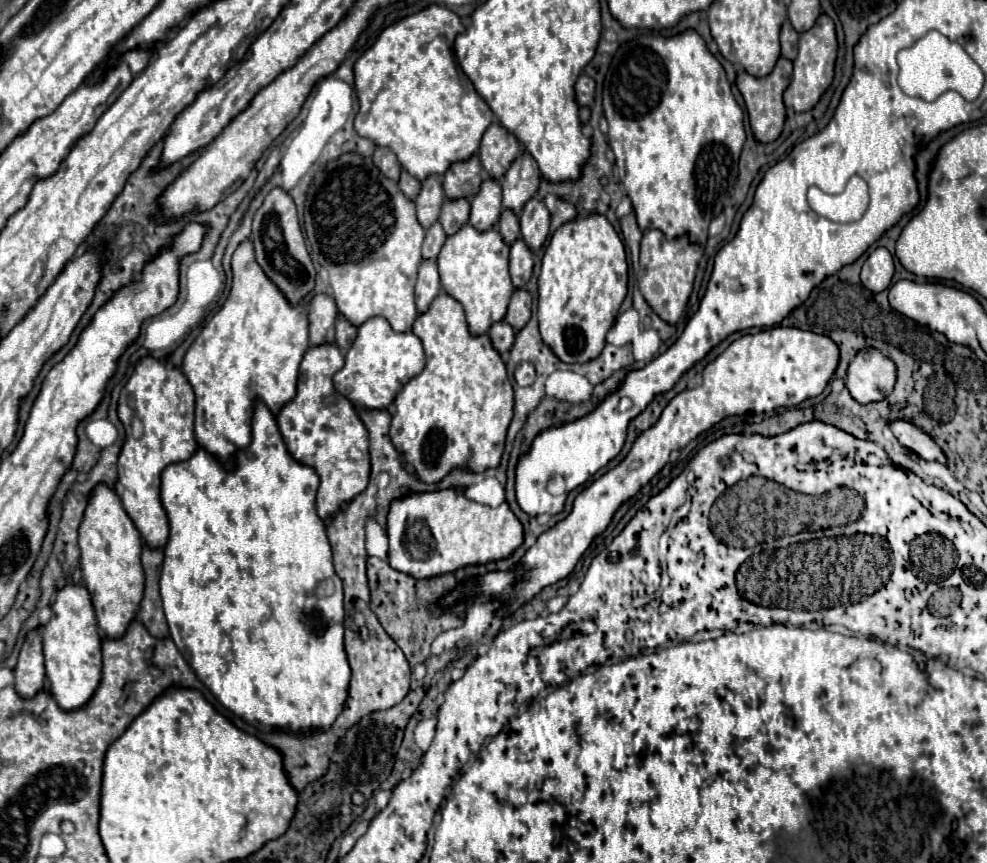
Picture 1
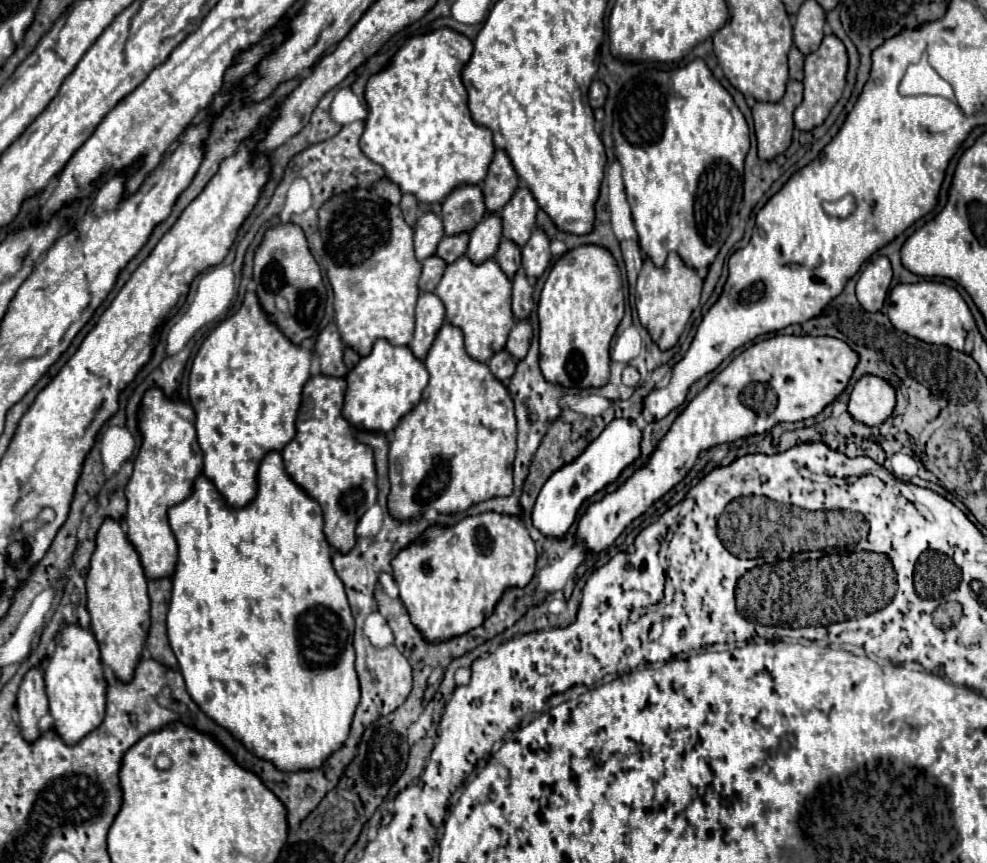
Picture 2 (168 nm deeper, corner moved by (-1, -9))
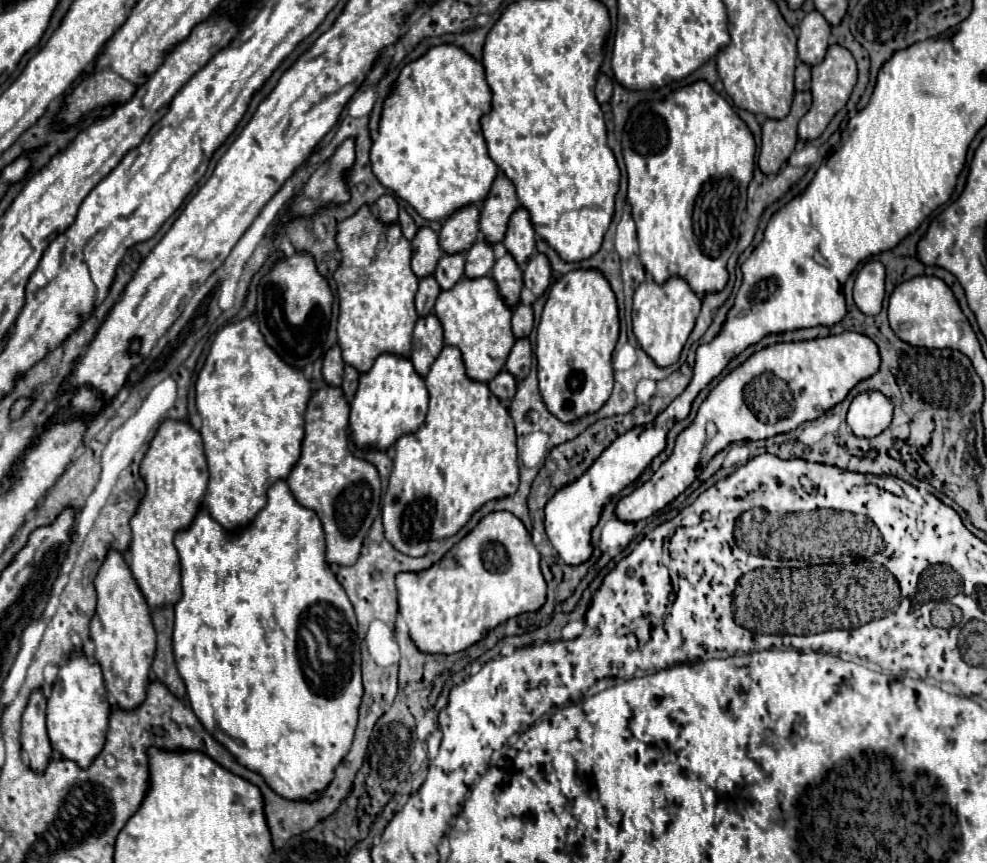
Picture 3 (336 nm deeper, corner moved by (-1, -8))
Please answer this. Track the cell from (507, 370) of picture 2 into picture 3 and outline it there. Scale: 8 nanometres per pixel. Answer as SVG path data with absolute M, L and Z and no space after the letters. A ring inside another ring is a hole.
M501 371L495 379L491 379L489 383L489 389L491 393L503 401L503 403L509 403L513 397L515 397L515 391L517 391L517 381L513 375L509 375L507 371Z

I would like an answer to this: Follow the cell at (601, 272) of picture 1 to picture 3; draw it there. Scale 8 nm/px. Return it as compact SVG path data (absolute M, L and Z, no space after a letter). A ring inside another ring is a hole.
M569 271L553 283L537 329L537 377L541 399L551 415L573 423L599 411L613 389L611 353L619 337L615 293L607 279L591 271Z

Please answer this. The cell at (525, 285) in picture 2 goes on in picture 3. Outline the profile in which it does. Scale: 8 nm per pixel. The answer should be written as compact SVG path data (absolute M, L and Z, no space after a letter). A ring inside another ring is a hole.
M519 303L513 309L511 325L513 325L515 339L527 339L529 333L531 333L531 329L533 329L533 309L531 307L525 307L523 303Z

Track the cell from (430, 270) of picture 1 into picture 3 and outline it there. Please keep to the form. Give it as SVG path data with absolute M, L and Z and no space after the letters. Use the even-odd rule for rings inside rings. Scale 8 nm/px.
M435 315L419 319L415 325L415 335L413 335L411 363L421 377L427 375L429 367L439 357L443 345L445 345L443 343L443 329L441 329L439 319Z

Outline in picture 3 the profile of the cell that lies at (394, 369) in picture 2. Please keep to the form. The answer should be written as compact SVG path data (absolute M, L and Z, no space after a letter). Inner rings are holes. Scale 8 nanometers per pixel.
M381 355L367 373L361 373L357 393L351 401L349 427L353 443L359 449L387 451L403 435L415 433L427 415L427 387L423 377L413 369L409 359L397 355Z

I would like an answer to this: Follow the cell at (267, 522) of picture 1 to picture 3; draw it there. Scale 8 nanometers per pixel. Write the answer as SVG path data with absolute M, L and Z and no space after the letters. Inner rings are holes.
M277 481L269 493L267 493L267 505L261 509L255 517L255 521L245 527L239 533L225 533L225 529L205 511L201 509L193 521L193 525L187 531L177 533L175 547L181 557L181 581L183 581L183 597L175 605L175 631L173 631L173 651L175 651L175 663L179 669L179 675L187 687L187 699L191 703L193 713L201 721L201 725L227 749L231 755L249 771L259 773L265 783L283 799L289 801L315 801L333 781L335 767L341 763L341 759L349 753L351 741L357 727L357 709L363 695L361 685L361 667L359 667L359 651L353 649L353 653L347 659L339 659L339 663L329 665L323 663L317 657L317 641L315 635L321 635L321 627L339 627L343 631L355 631L357 621L353 613L353 605L347 599L345 591L337 583L331 567L325 561L325 533L321 527L319 517L305 509L303 505L295 503L289 487L285 481Z

